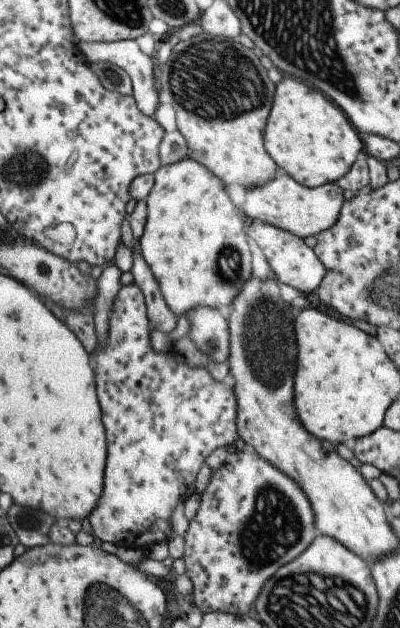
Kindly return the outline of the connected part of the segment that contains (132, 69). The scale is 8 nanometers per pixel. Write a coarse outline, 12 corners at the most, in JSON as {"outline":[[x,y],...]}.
{"outline":[[134,40],[78,42],[88,63],[110,62],[131,79],[130,97],[152,118],[155,60]]}

